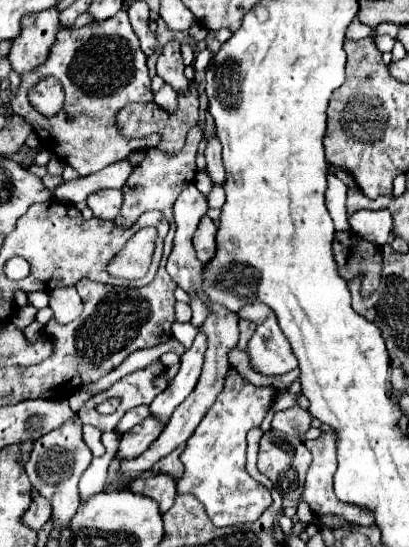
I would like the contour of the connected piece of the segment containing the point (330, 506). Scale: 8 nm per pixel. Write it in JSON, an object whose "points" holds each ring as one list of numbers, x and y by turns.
{"points":[[321,426,323,434,317,440,307,440,305,446,311,450,313,454,313,462,309,466,307,472,307,482,305,482,305,490,303,490,303,500,311,506,311,510,315,514,341,514,345,516,349,522,361,524,361,526,371,526,375,524,375,518,371,516,371,512,367,512,367,508,355,508,353,504,343,504,335,492,333,492,333,476,335,476,335,468,337,468,337,452,335,452,335,432,331,432,331,428]]}

